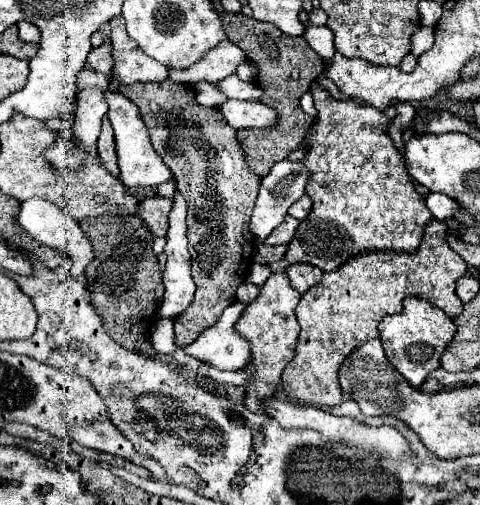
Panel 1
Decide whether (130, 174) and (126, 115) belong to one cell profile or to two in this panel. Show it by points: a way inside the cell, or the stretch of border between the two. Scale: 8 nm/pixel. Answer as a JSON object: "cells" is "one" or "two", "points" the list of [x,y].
{"cells":"one","points":[[132,145]]}

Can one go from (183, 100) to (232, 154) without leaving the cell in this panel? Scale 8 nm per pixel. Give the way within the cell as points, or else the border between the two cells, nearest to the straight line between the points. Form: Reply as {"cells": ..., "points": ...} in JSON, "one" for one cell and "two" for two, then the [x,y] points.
{"cells":"one","points":[[232,151]]}

